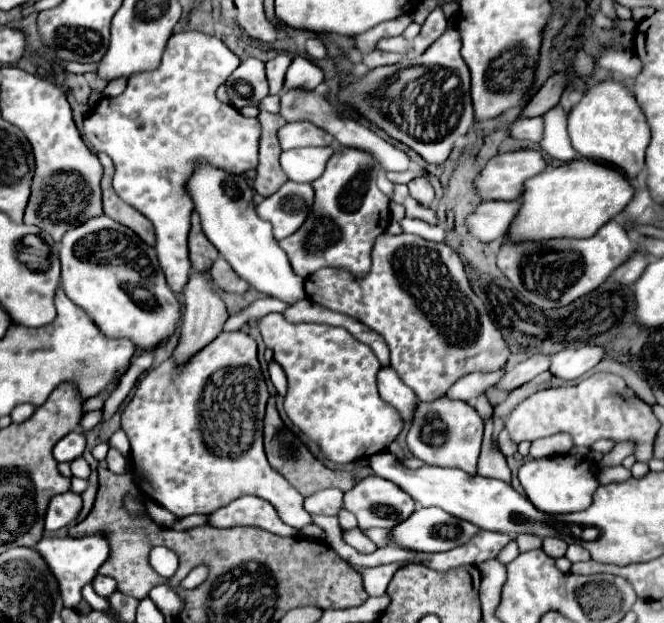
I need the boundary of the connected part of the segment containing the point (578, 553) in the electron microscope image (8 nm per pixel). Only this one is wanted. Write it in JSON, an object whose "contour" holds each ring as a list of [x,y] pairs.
{"contour":[[[570,545],[568,551],[566,551],[566,557],[572,563],[576,563],[576,561],[588,561],[590,559],[590,553],[584,547],[580,547],[580,545]]]}

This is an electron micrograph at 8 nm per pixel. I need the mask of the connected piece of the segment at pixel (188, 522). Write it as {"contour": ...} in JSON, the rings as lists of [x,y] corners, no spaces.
{"contour":[[[190,515],[184,521],[178,521],[172,529],[190,529],[190,527],[198,527],[198,525],[208,525],[208,515]]]}

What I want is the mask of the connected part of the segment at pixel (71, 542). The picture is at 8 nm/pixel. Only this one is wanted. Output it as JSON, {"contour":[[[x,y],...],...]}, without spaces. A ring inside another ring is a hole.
{"contour":[[[102,533],[96,535],[84,535],[84,537],[44,537],[38,545],[36,551],[40,551],[40,555],[44,555],[48,567],[62,567],[56,569],[56,579],[60,583],[60,591],[62,591],[62,599],[66,607],[76,607],[80,603],[80,589],[86,583],[92,583],[100,565],[108,559],[110,555],[110,547],[108,541],[104,539]]]}

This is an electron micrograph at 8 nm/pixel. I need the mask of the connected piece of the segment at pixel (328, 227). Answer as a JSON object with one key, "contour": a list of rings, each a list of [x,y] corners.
{"contour":[[[334,147],[324,175],[312,183],[316,191],[312,215],[308,215],[304,227],[280,241],[296,275],[306,279],[322,267],[348,267],[360,277],[370,269],[372,245],[390,223],[388,197],[376,185],[376,165],[378,161],[362,149]]]}

